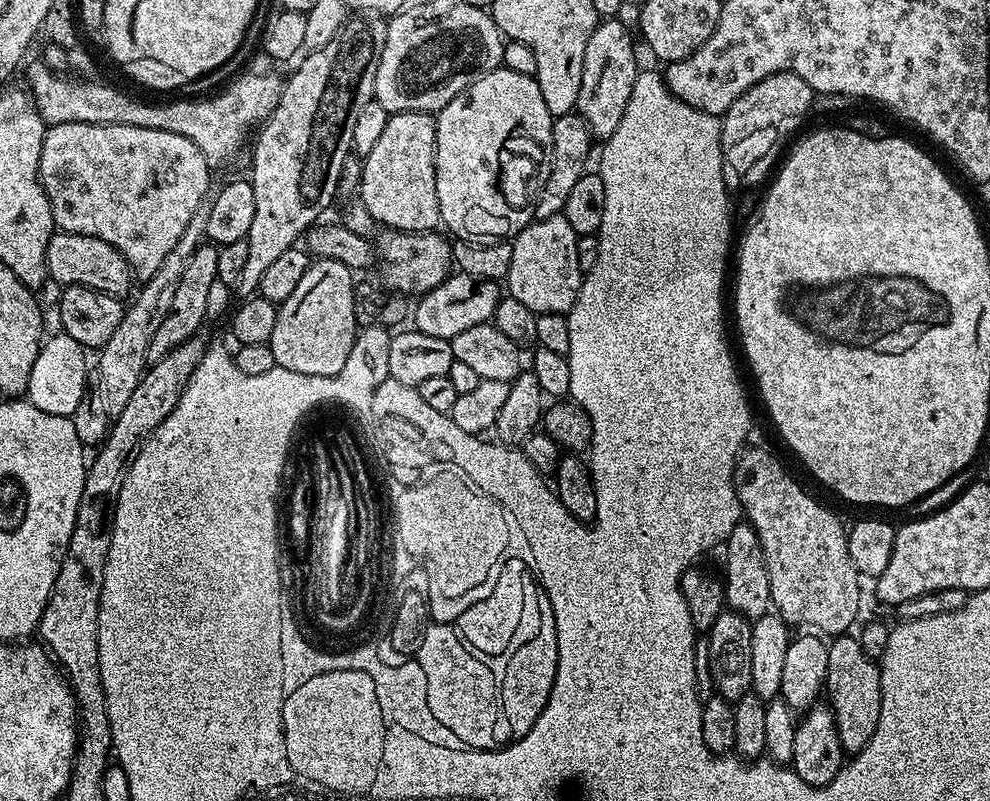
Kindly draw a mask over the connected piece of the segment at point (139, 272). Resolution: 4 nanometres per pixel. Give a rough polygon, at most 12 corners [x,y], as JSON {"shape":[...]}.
{"shape":[[66,122],[42,142],[56,228],[149,280],[209,195],[182,134]]}

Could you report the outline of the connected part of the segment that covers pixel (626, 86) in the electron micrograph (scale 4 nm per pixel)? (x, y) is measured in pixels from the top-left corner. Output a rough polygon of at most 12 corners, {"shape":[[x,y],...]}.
{"shape":[[620,18],[599,21],[582,54],[575,111],[597,141],[618,130],[636,81]]}

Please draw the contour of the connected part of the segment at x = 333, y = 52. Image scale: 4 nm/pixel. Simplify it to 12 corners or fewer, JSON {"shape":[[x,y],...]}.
{"shape":[[385,17],[308,52],[252,152],[237,297],[321,219],[374,98]]}

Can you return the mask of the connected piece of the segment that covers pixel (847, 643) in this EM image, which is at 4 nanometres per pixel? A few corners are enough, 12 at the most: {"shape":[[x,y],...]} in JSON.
{"shape":[[855,635],[829,643],[826,700],[845,753],[882,714],[879,663]]}

